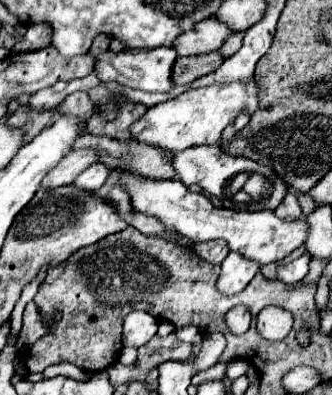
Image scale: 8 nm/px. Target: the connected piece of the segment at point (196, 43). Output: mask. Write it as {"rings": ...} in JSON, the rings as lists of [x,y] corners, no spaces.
{"rings":[[[208,18],[198,22],[190,32],[178,36],[174,42],[174,48],[178,56],[194,56],[194,54],[206,54],[214,52],[222,46],[222,42],[232,34],[232,30],[218,22],[218,18]]]}

